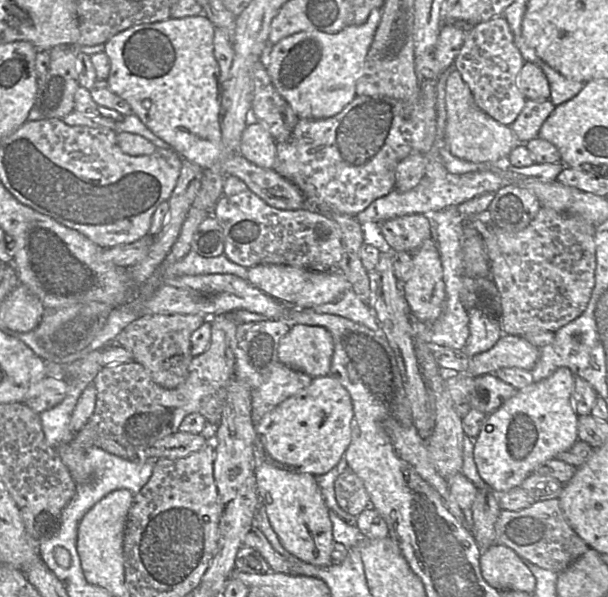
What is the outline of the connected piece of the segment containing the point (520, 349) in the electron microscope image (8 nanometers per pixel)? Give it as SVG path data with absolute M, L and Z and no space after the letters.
M502 334L492 348L490 348L485 352L470 357L467 370L465 372L459 372L459 373L466 373L470 376L478 377L487 373L494 373L496 370L500 368L511 368L511 367L518 367L531 371L535 366L537 360L539 359L539 356L540 356L540 348L528 342L523 336Z

